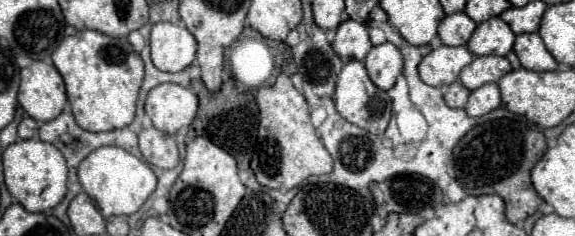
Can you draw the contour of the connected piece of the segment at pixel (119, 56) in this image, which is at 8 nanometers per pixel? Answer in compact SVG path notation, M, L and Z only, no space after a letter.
M83 29L65 37L51 59L65 81L71 111L81 129L111 131L123 129L133 121L143 81L143 61L125 37L109 37L93 29Z

